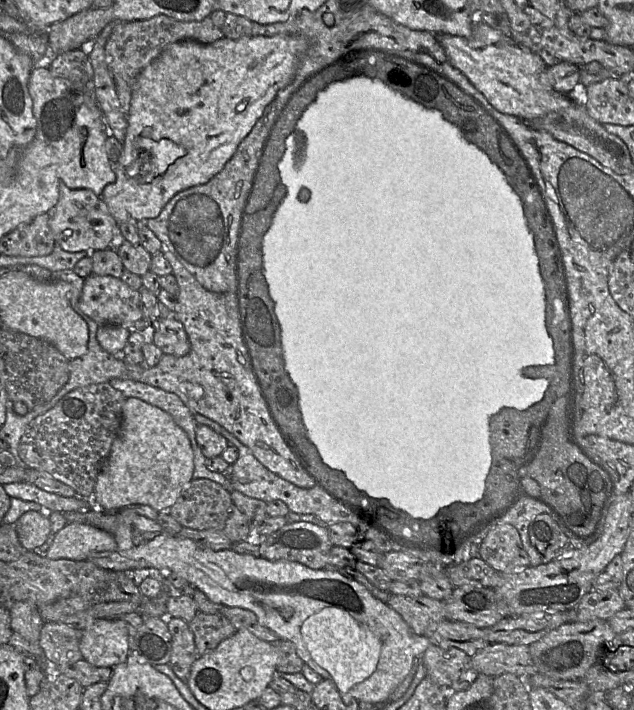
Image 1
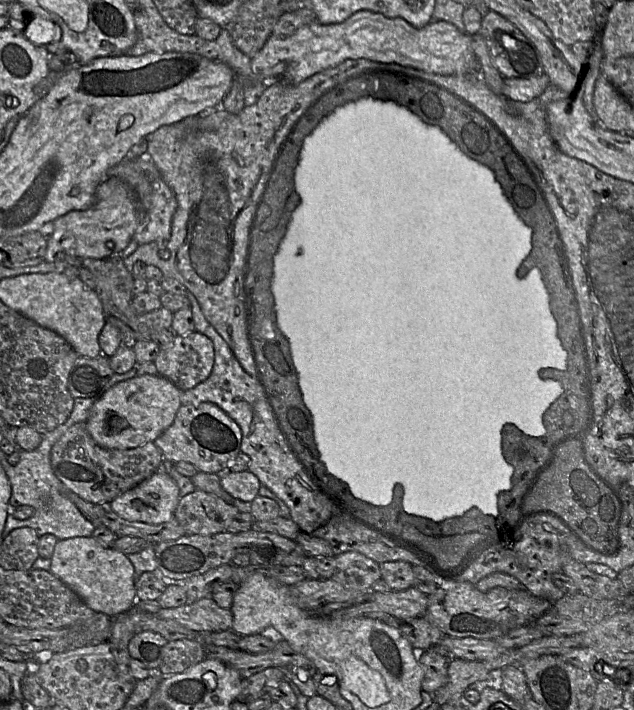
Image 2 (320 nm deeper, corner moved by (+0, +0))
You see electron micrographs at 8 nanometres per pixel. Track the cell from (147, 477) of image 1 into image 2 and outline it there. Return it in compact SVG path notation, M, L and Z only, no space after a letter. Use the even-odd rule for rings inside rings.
M160 470L110 502L112 510L131 522L162 524L174 518L180 500L175 480Z

